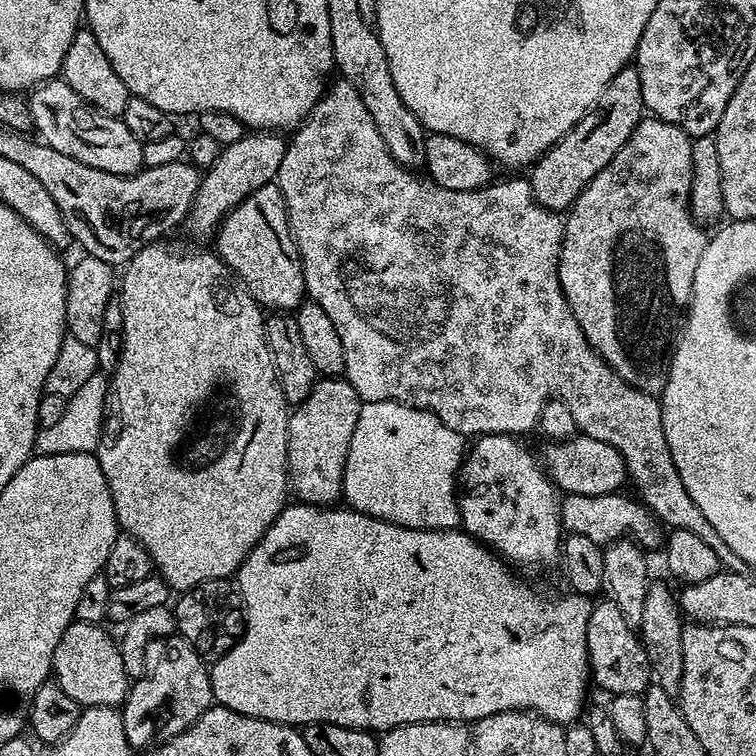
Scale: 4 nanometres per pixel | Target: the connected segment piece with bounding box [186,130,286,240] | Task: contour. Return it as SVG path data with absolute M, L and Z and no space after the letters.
M256 130L238 142L221 147L216 161L201 175L198 194L188 211L186 229L190 235L200 240L215 237L229 212L233 212L251 192L275 181L286 147L285 137L280 136L283 135L272 130Z

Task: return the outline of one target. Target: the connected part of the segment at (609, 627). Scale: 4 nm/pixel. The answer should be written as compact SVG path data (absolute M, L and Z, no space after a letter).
M604 598L601 604L591 605L584 625L590 676L600 688L605 688L612 696L622 694L641 695L653 679L651 664L646 650L641 644L637 629L626 622L626 614L618 610L611 598Z

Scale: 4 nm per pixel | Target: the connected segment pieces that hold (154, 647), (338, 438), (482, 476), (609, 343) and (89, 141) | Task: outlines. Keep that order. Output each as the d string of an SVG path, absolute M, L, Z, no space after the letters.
M179 634L172 636L160 636L152 640L144 648L144 677L133 683L128 690L128 697L122 705L124 729L126 738L133 749L147 750L157 744L163 744L166 740L172 740L178 734L188 729L206 709L213 707L212 698L212 674L209 665Z
M320 378L312 392L291 409L288 417L288 479L301 501L332 506L344 491L344 467L362 401L346 378Z
M493 434L490 436L481 436L475 441L476 444L467 449L464 457L464 463L460 465L460 475L458 477L458 503L460 505L460 524L463 531L470 536L475 536L481 544L492 549L499 554L509 565L525 564L528 568L536 568L539 564L548 564L551 560L557 559L558 553L562 547L562 525L560 522L560 500L558 499L558 489L551 480L548 479L548 473L542 467L541 461L532 457L532 452L524 444L519 444L517 437L512 434Z
M655 118L641 119L640 125L634 130L634 134L630 134L630 138L624 143L622 150L618 150L618 154L614 154L612 161L589 182L586 190L582 190L582 194L578 194L578 198L568 209L564 220L564 237L560 243L560 265L558 266L560 285L564 291L564 297L572 308L572 313L576 315L576 321L579 322L585 338L588 339L588 345L626 383L633 384L638 390L653 394L664 391L666 357L669 355L674 333L681 327L688 306L692 303L694 270L698 270L698 258L702 258L702 250L709 242L706 232L704 236L703 230L700 229L703 227L692 217L692 211L688 209L688 195L692 185L692 142L693 137L687 136L681 128L670 122Z
M63 78L45 80L31 89L26 103L32 115L32 127L35 135L43 143L48 144L58 154L66 154L70 158L78 158L78 162L86 162L86 166L94 166L94 170L106 170L106 174L132 176L144 167L142 150L144 145L130 130L126 130L123 119L107 116L92 108L81 96L74 94Z

